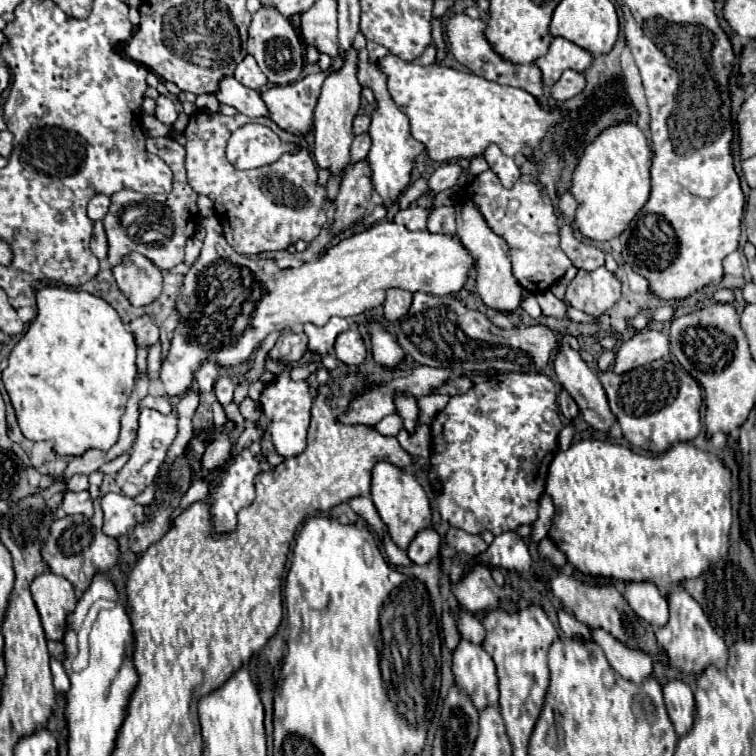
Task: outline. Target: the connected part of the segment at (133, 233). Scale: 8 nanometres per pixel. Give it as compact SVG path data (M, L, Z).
M172 137L146 139L150 153L158 155L174 173L174 189L162 195L142 195L136 191L114 193L108 215L104 217L106 237L108 237L108 263L118 265L128 253L138 251L148 257L158 269L168 271L184 261L186 239L196 231L196 193L190 189L184 171L184 147Z

